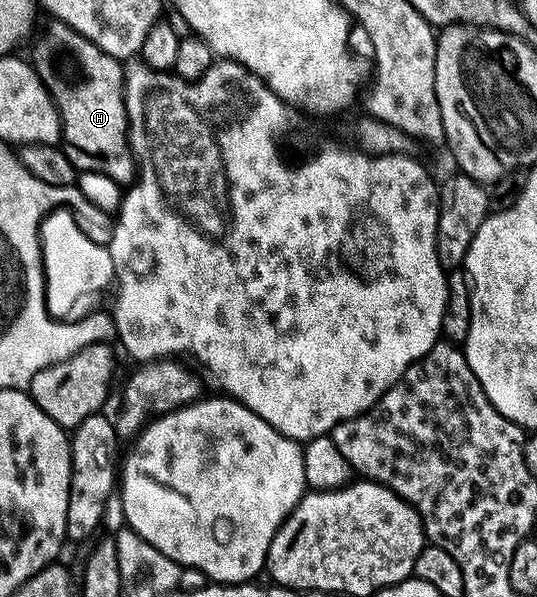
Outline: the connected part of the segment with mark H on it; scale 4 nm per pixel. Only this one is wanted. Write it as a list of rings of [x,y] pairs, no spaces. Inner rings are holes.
[[[52,21],[49,24],[40,36],[37,34],[31,40],[30,62],[60,114],[60,138],[66,157],[70,157],[77,172],[106,173],[106,177],[115,183],[131,184],[137,169],[136,158],[132,156],[132,147],[128,143],[125,64],[102,53],[98,45],[65,23]]]

